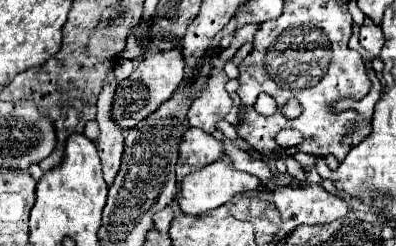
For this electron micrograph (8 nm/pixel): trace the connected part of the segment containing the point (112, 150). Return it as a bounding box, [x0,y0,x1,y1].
[96,73,124,185]

